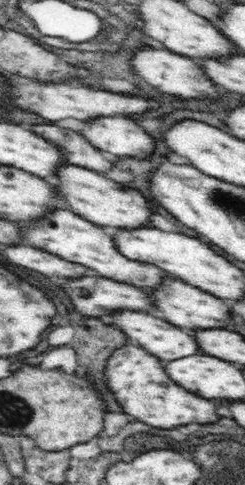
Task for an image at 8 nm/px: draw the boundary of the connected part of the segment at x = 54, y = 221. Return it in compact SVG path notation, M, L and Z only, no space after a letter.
M65 208L56 209L56 212L50 214L46 220L38 220L28 228L22 226L22 232L24 232L24 240L32 242L36 248L52 252L55 256L66 258L70 262L78 262L86 268L96 270L100 276L118 282L134 284L134 286L154 286L158 278L166 278L162 270L154 270L154 266L142 266L142 262L123 256L114 245L112 230L95 225Z

